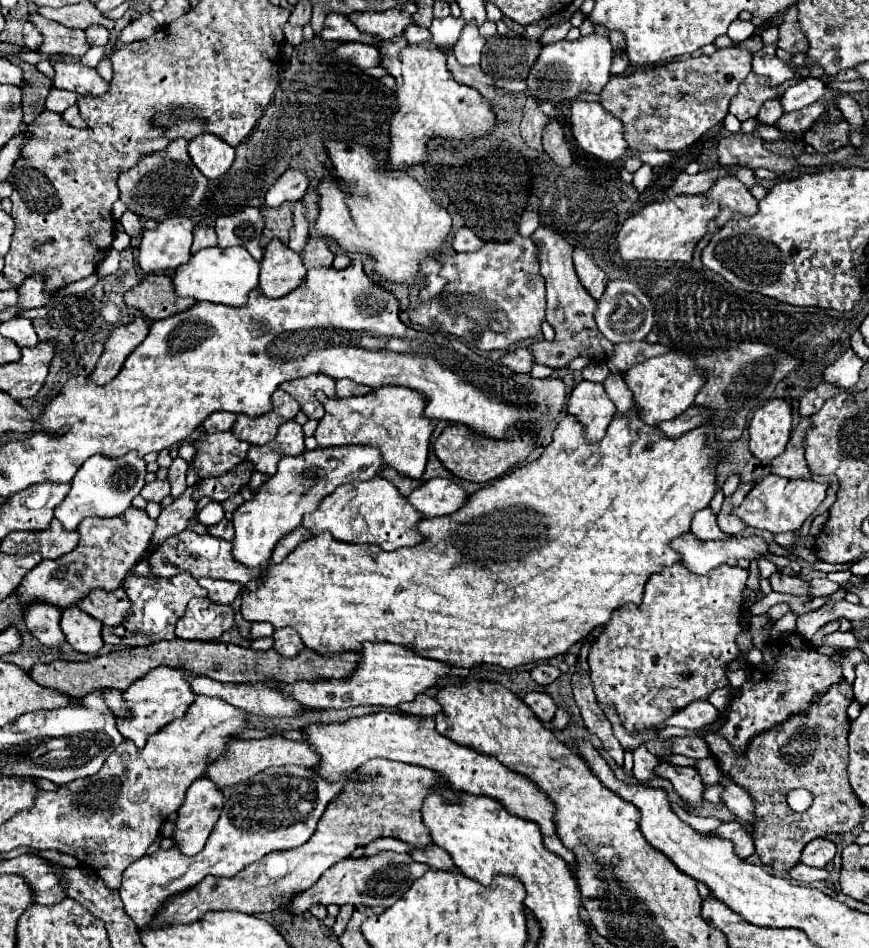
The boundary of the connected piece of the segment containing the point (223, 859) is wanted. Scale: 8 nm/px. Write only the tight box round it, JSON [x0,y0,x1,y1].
[118,765,360,929]

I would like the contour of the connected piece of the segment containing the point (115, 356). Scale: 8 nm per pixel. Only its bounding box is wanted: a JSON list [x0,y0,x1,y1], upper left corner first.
[90,317,148,385]

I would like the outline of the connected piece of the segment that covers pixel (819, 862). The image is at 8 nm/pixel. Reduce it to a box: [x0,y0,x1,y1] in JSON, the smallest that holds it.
[800,839,836,867]

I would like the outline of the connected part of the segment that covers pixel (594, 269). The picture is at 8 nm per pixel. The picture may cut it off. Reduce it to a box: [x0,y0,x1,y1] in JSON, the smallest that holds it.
[574,249,606,301]

